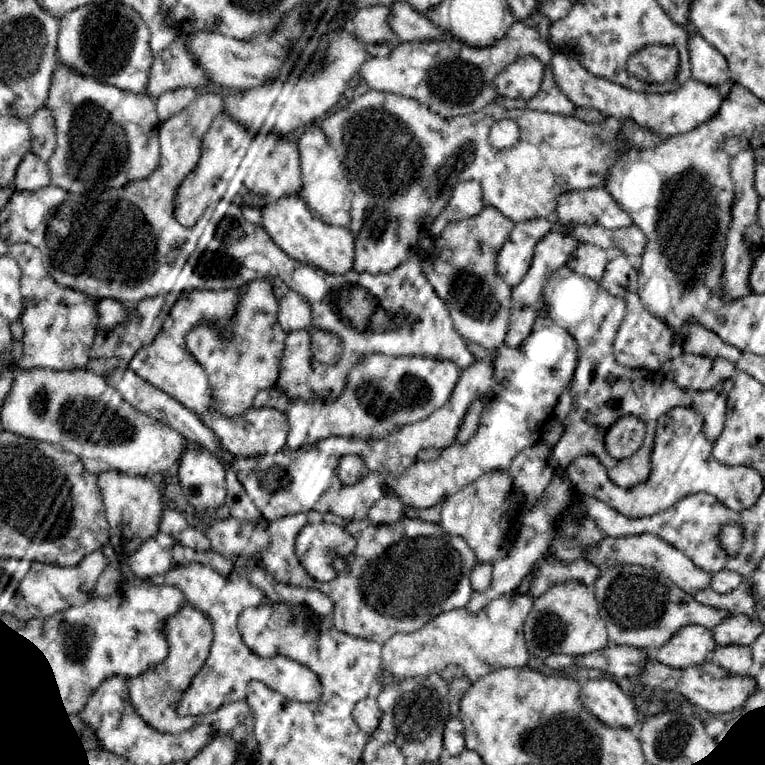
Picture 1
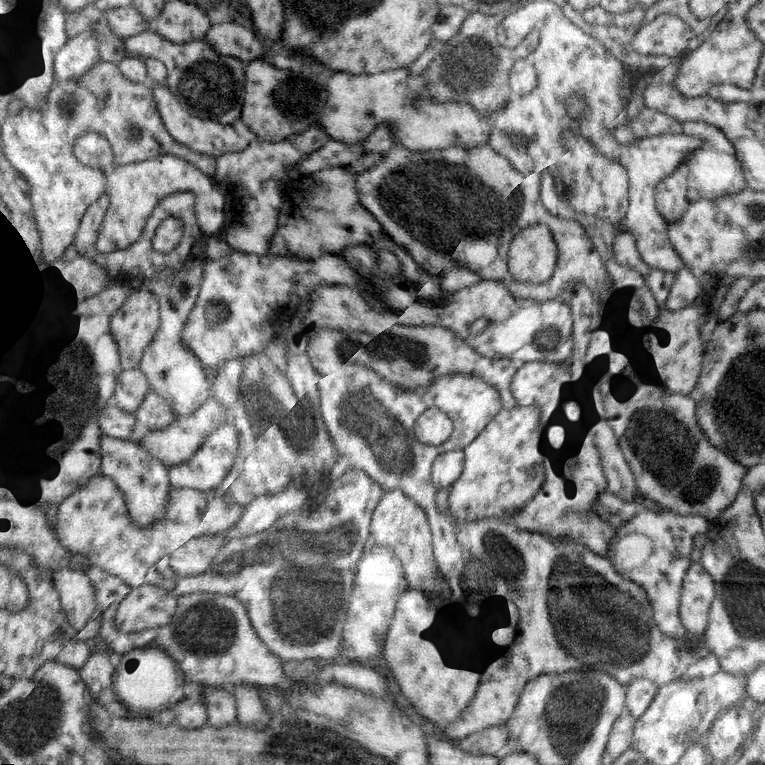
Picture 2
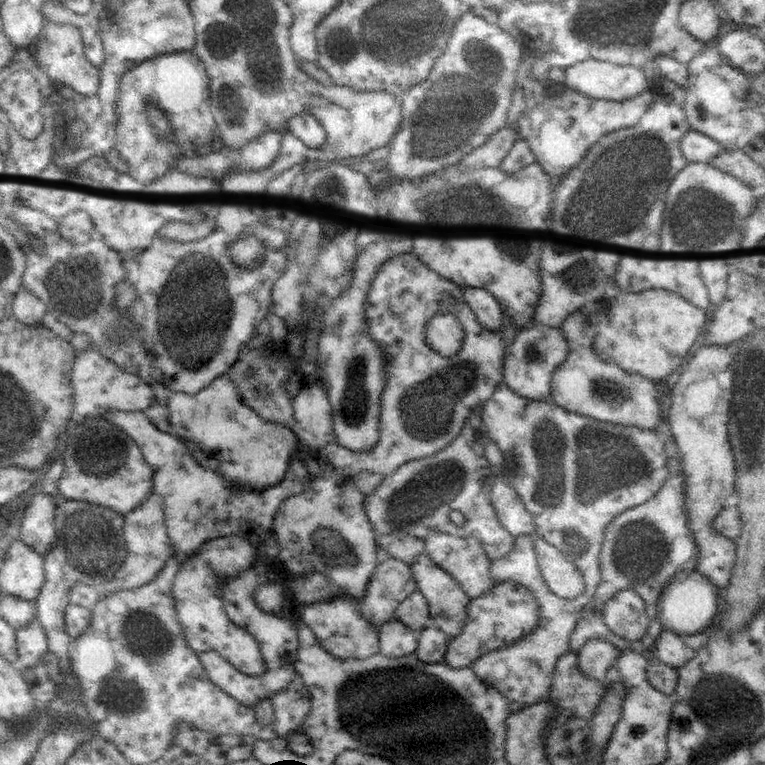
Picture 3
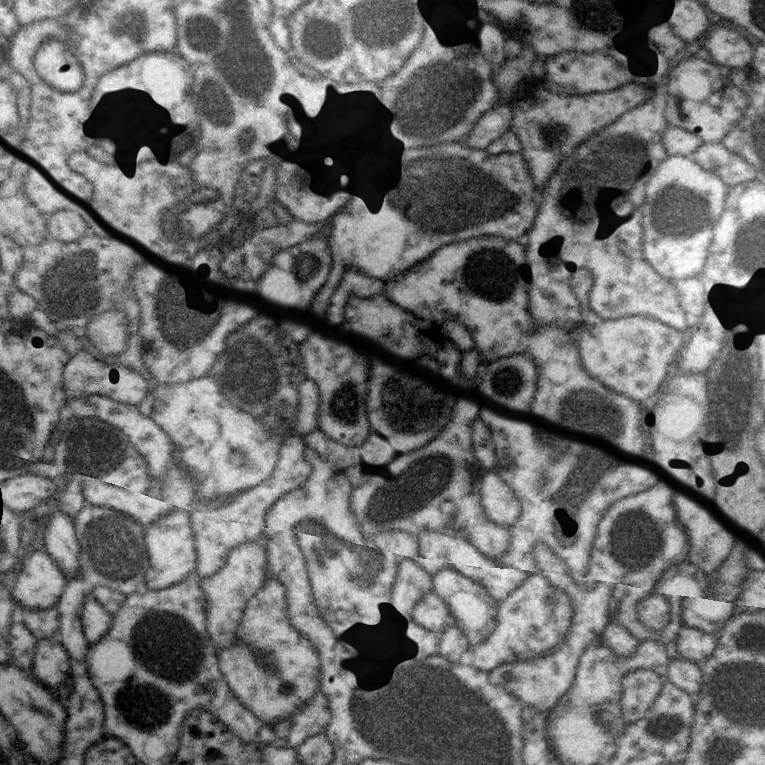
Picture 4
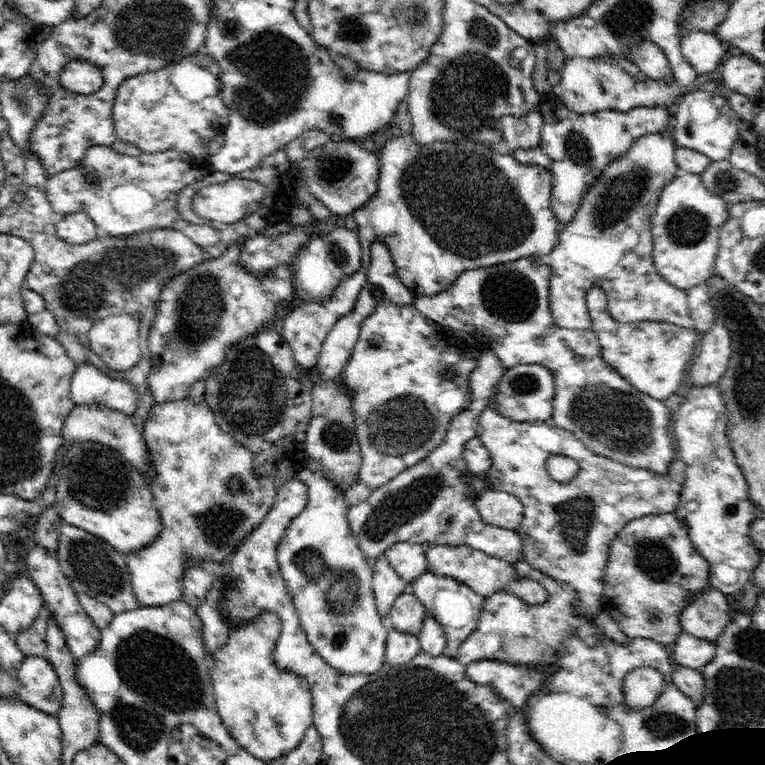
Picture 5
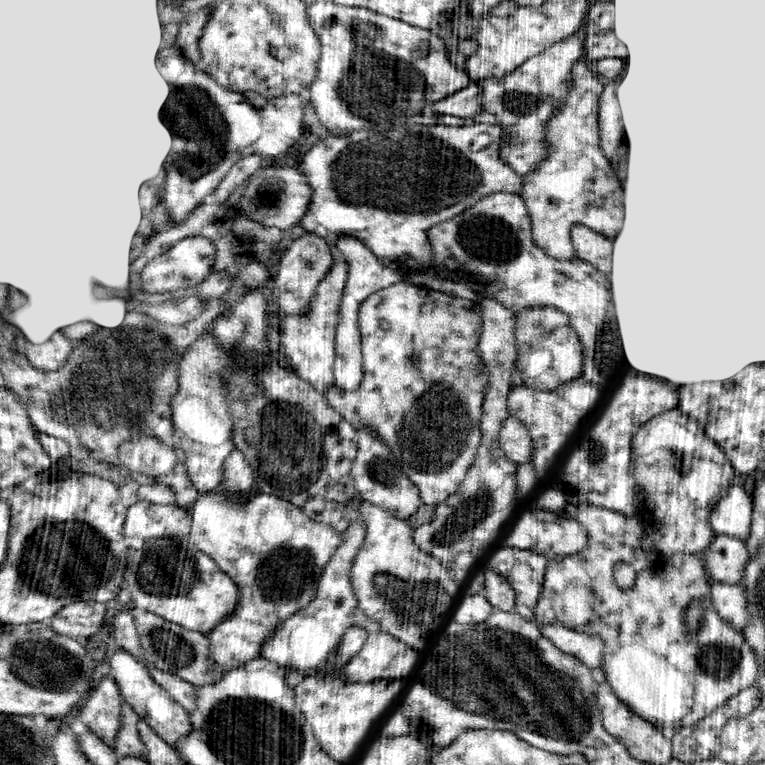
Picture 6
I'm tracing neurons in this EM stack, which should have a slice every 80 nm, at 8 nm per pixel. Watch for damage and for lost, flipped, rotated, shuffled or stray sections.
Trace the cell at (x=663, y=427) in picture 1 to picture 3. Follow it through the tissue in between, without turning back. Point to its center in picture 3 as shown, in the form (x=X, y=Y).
(x=196, y=590)

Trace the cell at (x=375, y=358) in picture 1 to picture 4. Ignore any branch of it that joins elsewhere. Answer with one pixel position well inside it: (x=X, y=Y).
(x=329, y=356)

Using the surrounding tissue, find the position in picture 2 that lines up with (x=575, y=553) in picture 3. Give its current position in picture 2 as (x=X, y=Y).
(x=217, y=566)

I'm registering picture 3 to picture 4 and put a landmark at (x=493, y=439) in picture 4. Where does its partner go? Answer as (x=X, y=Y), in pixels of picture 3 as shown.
(x=500, y=449)

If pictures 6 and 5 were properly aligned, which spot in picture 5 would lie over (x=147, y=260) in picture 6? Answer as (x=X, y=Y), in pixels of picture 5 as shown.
(x=200, y=187)

